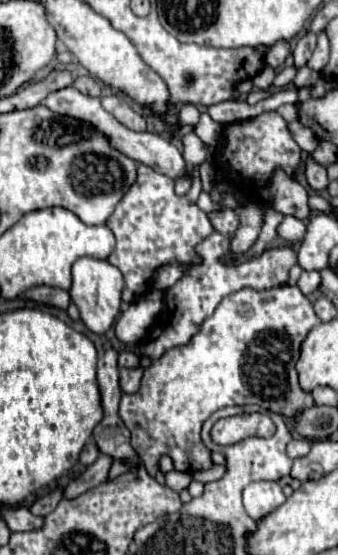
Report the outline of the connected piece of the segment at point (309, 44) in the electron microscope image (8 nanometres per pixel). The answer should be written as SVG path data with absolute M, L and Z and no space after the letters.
M307 32L305 36L299 38L295 50L293 50L293 58L295 58L295 66L301 68L307 64L307 60L311 58L313 50L315 50L315 44L317 44L317 34L313 32Z

